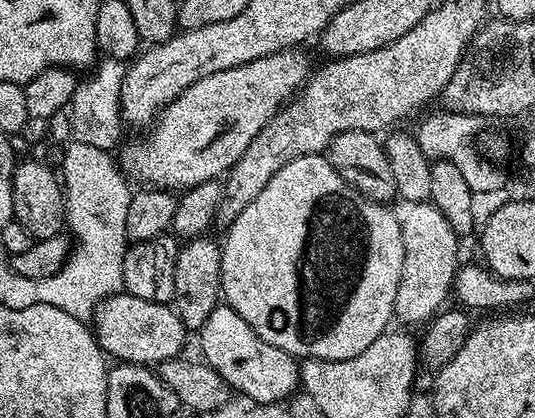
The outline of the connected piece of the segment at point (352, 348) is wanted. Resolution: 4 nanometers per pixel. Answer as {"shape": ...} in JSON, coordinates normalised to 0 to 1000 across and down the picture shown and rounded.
{"shape":[[[583,366],[572,376],[555,376],[536,400],[529,400],[477,467],[477,486],[462,486],[462,495],[439,522],[436,536],[426,541],[428,557],[413,586],[413,699],[419,727],[437,739],[462,773],[469,773],[486,806],[499,821],[536,840],[550,859],[585,856],[589,861],[641,861],[660,859],[675,840],[708,811],[714,797],[729,785],[727,766],[736,766],[735,737],[738,734],[738,706],[746,689],[746,667],[753,656],[753,565],[748,536],[742,531],[742,512],[735,500],[727,502],[725,488],[695,481],[692,471],[679,469],[652,445],[626,409],[613,373]]]}

